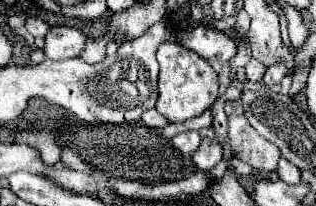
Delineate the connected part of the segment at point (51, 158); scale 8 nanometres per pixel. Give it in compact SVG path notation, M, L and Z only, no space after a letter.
M39 131L39 133L19 133L17 139L19 143L29 143L35 145L43 157L43 161L47 161L47 165L57 163L61 159L61 147L55 141L55 135L49 131Z

